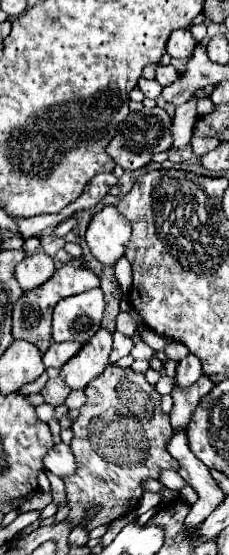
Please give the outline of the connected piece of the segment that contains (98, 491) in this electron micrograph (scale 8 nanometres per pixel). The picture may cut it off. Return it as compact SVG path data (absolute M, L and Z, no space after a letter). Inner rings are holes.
M108 365L84 393L88 401L72 423L74 439L70 445L78 469L62 481L70 501L68 519L78 525L90 509L98 509L88 521L88 527L94 529L134 511L144 493L142 483L150 477L158 479L162 469L176 471L176 459L166 449L168 439L172 439L170 417L160 409L160 395L142 373Z

